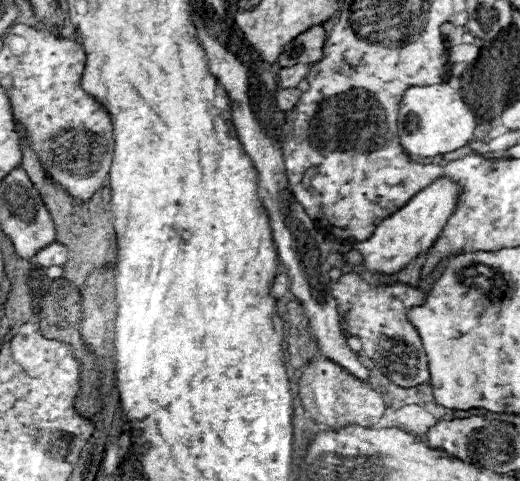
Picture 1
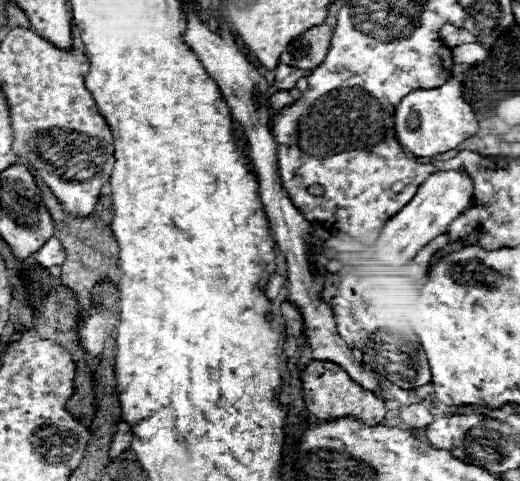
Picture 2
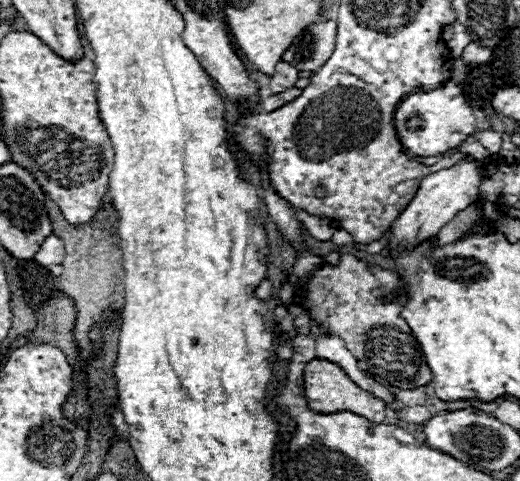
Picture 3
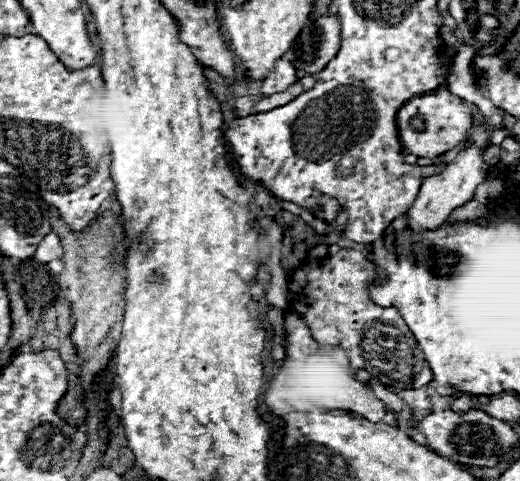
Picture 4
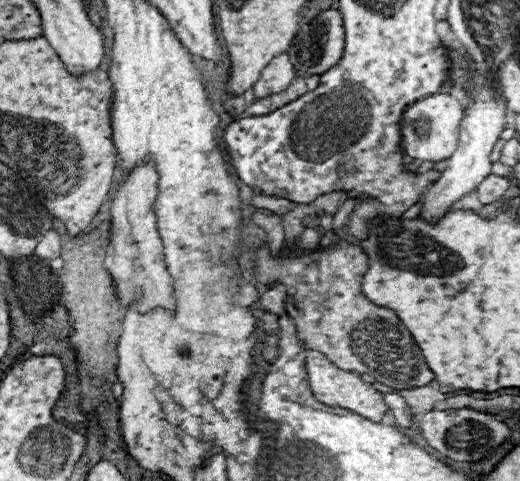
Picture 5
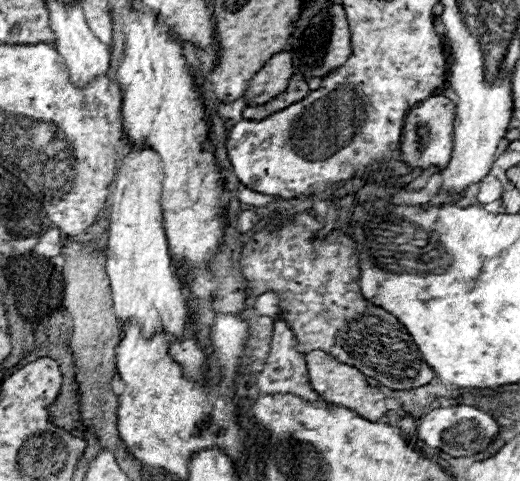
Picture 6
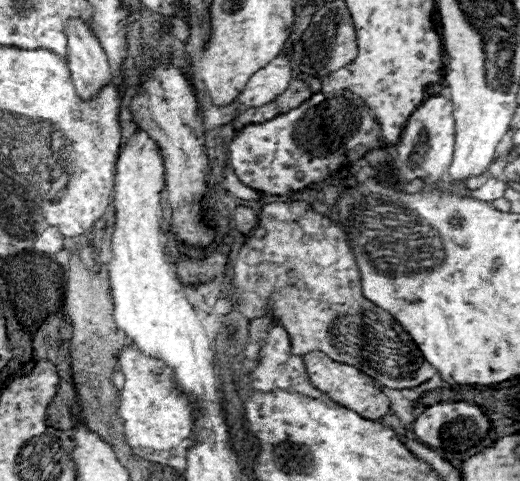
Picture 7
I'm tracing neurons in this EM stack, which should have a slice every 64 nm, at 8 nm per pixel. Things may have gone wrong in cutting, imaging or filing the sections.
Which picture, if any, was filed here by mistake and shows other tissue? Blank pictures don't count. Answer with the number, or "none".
none

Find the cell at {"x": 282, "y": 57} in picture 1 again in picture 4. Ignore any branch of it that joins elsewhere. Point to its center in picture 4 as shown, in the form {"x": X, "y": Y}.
{"x": 316, "y": 46}

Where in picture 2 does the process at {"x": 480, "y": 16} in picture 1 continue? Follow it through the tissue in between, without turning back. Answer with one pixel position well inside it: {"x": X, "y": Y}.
{"x": 489, "y": 10}

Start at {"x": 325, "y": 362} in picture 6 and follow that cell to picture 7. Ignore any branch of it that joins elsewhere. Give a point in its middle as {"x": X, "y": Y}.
{"x": 343, "y": 383}

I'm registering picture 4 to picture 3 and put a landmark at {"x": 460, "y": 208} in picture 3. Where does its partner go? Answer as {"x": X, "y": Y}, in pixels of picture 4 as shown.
{"x": 460, "y": 208}

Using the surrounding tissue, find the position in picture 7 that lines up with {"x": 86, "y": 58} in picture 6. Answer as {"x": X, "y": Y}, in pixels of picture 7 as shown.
{"x": 86, "y": 58}

